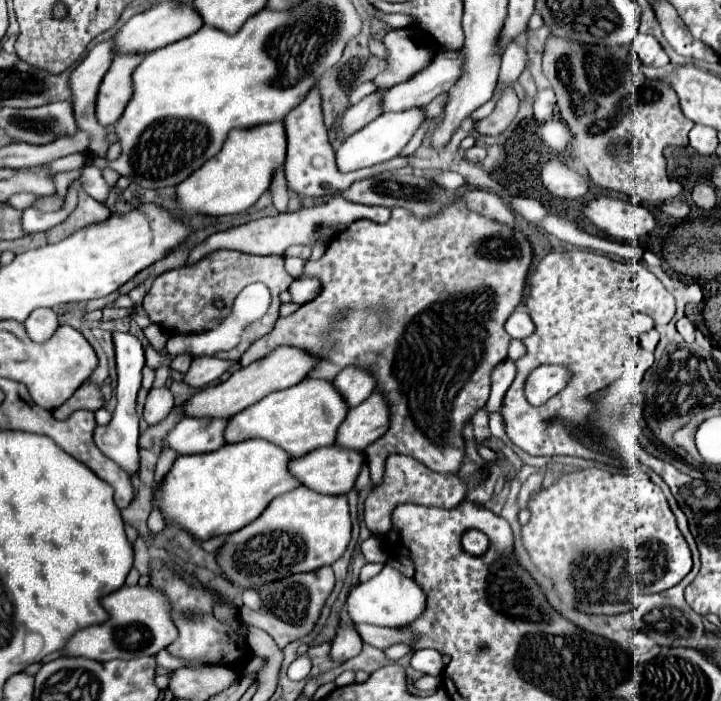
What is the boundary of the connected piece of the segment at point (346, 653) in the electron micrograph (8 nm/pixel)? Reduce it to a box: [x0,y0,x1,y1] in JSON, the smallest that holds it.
[330,626,362,662]

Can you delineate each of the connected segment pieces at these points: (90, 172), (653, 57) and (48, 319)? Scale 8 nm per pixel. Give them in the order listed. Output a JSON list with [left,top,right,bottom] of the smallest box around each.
[[80,164,108,202],[632,34,670,68],[24,308,58,342]]

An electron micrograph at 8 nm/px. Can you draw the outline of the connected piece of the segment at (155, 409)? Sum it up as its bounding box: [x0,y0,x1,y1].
[144,386,174,424]

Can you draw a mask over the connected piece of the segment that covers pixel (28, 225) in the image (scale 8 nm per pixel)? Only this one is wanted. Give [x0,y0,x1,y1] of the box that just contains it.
[22,190,76,234]

